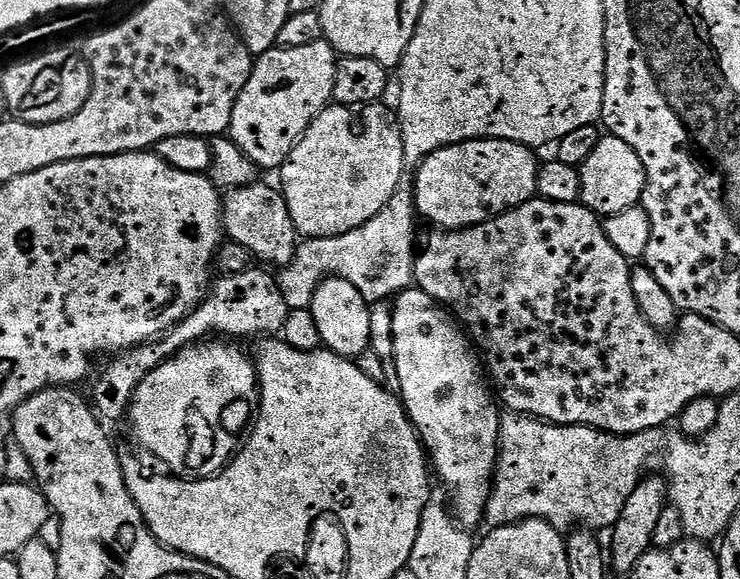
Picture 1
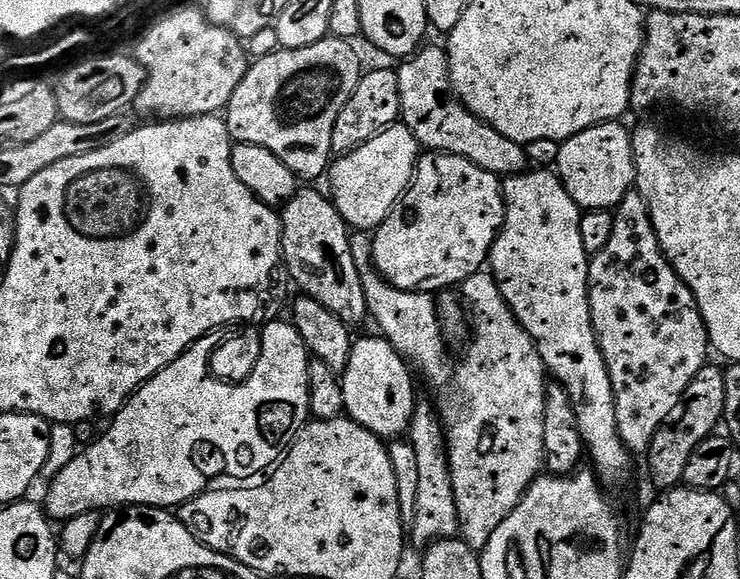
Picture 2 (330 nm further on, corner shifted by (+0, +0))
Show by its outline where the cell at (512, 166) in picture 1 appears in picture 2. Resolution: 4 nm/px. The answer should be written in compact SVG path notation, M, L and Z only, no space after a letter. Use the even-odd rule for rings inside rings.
M447 154L421 155L420 160L416 163L416 175L412 178L411 189L405 192L395 210L382 221L379 228L375 229L374 237L376 236L376 241L371 241L370 247L377 271L398 290L439 294L445 290L455 289L457 286L463 285L464 281L472 277L474 273L481 271L489 263L492 244L496 237L500 235L500 227L504 225L505 207L501 177L495 176L493 172L482 170L477 164L461 156L449 156Z

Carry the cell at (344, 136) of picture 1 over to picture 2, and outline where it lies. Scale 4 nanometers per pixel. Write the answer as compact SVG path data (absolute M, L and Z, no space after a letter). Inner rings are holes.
M397 122L379 132L358 150L339 157L331 165L332 192L330 191L330 199L335 204L338 214L342 214L342 218L348 223L349 229L361 228L362 231L371 233L379 228L382 221L395 210L405 192L411 189L412 178L416 175L416 163L420 160L421 155L422 146L416 140L415 134L403 122Z

